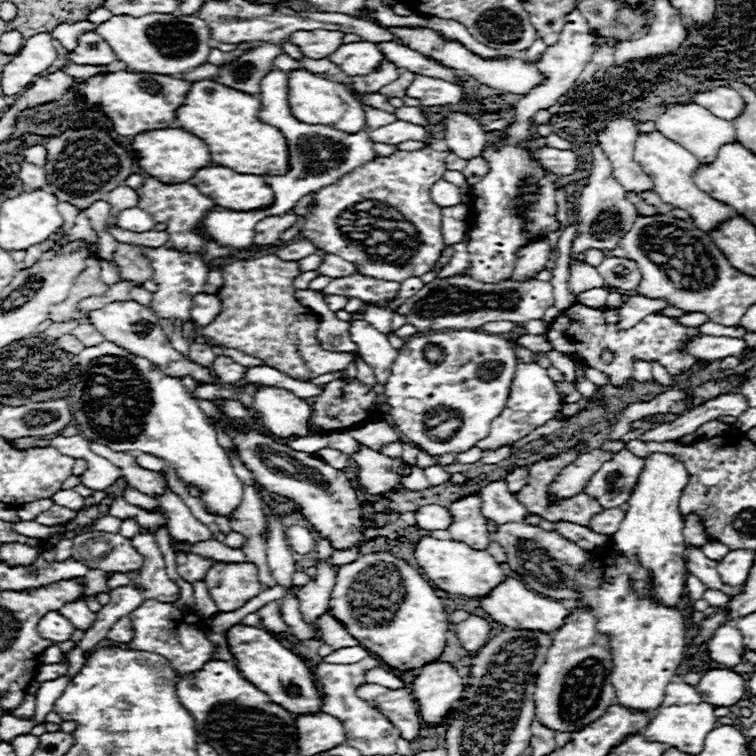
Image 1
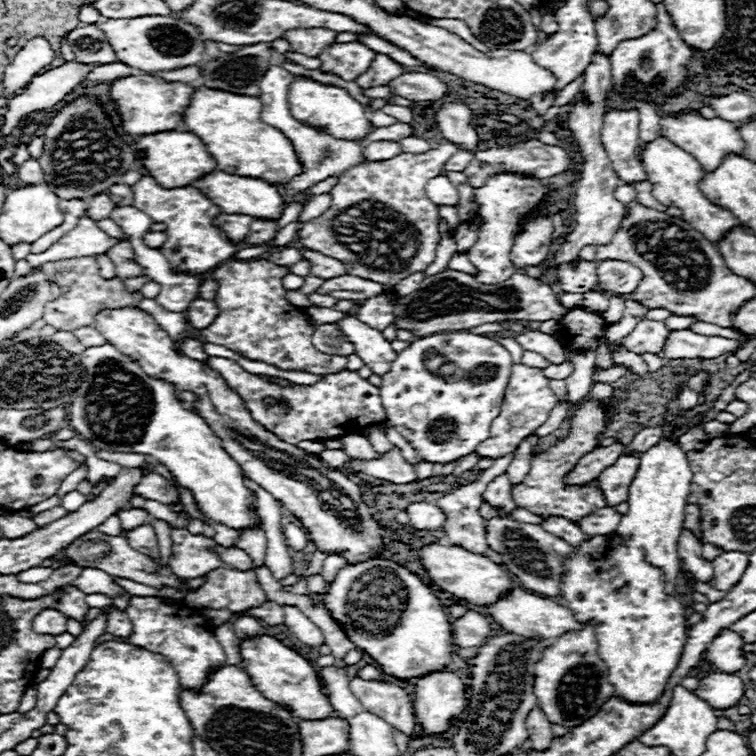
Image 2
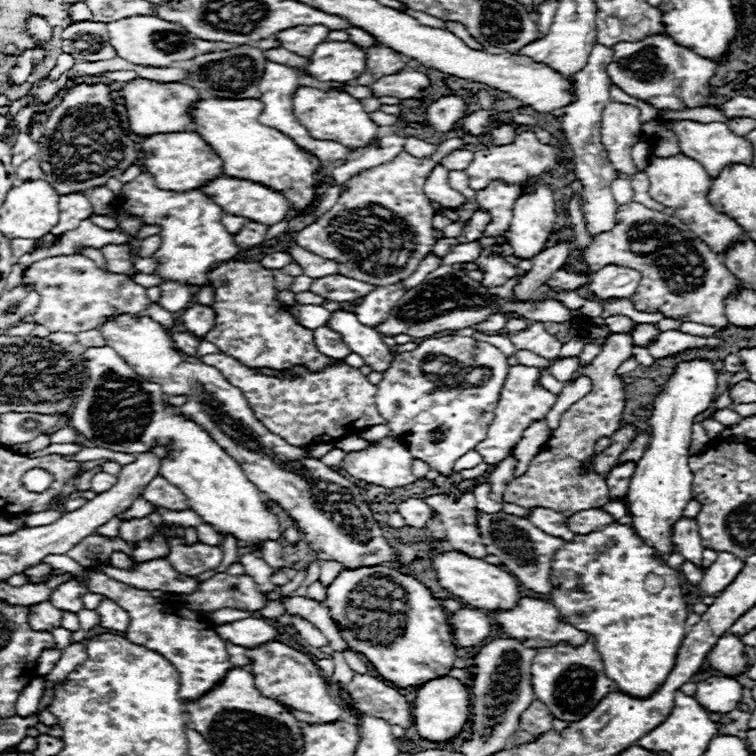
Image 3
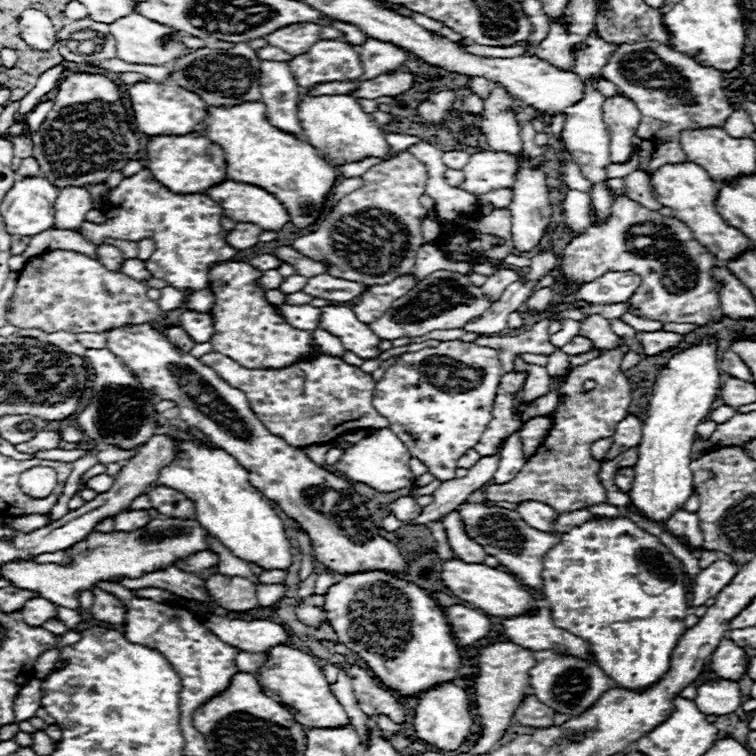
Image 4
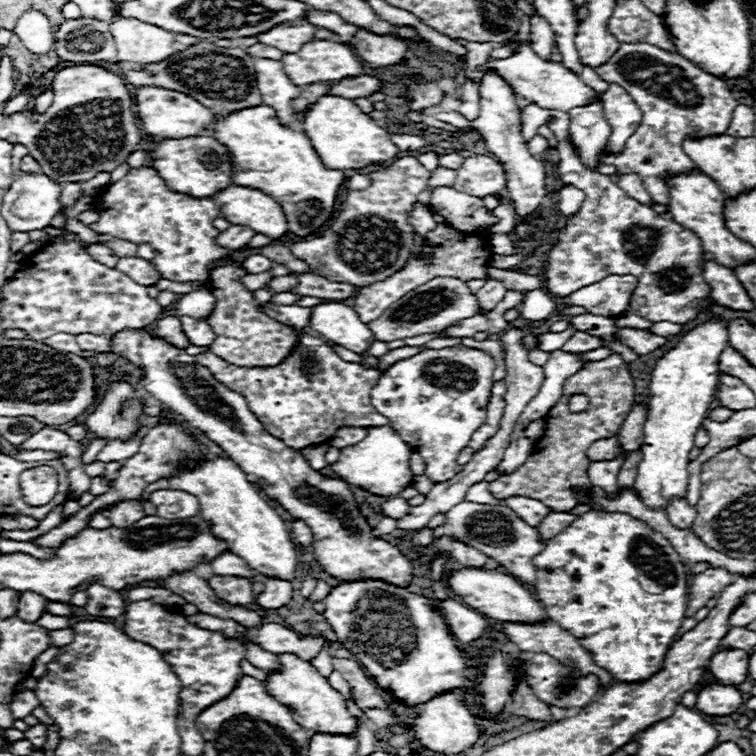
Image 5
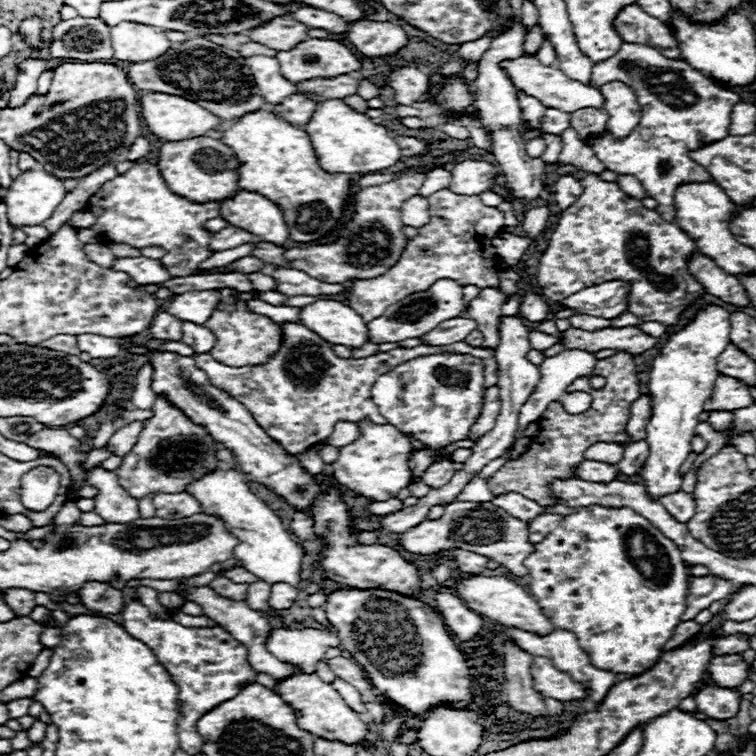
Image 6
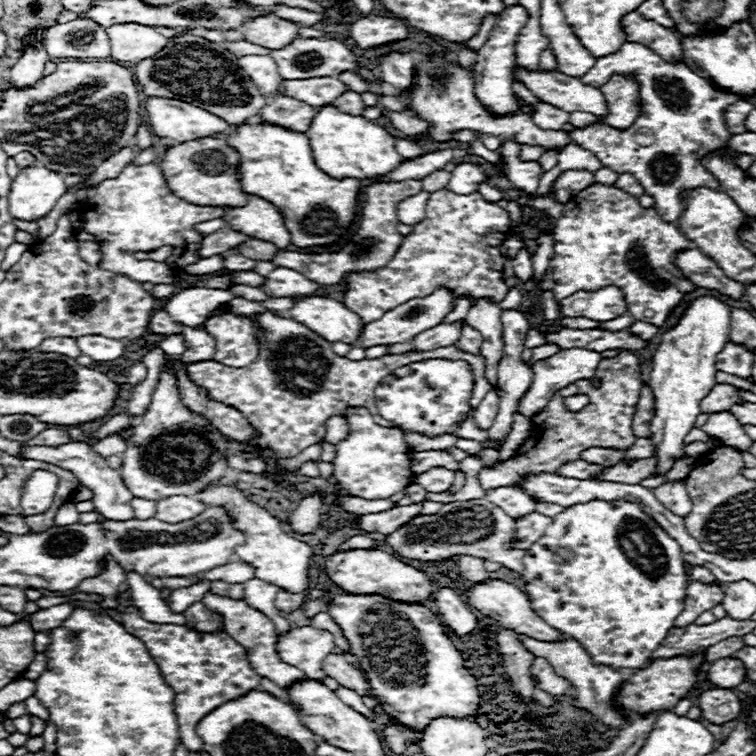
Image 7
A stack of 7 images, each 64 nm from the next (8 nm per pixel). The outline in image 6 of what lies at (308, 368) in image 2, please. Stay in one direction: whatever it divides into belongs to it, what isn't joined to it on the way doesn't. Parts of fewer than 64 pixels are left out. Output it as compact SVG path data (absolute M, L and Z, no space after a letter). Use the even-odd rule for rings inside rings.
M220 288L220 294L222 294L222 300L216 306L216 310L212 312L212 318L208 318L208 322L204 322L204 326L208 326L216 334L216 344L210 354L218 362L222 362L226 366L236 366L236 368L266 364L280 350L282 328L262 314L250 312L246 306L246 300L242 300L238 296L240 294L238 290Z

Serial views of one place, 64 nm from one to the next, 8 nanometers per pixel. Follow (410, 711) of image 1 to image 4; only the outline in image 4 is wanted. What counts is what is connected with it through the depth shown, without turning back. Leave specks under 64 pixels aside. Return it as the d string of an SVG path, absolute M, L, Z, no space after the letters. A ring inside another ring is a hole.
M348 666L348 672L352 678L352 690L358 700L358 706L366 716L384 714L396 724L406 722L406 712L400 704L400 696L394 690L382 686L380 680L370 676L364 668Z

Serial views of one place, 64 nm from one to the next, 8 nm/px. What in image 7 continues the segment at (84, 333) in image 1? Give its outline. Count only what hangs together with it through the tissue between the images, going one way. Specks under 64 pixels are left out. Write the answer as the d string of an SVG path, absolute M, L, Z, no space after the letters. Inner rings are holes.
M96 334L80 336L78 338L78 348L82 354L90 356L94 362L106 362L106 360L116 360L124 352L124 340L112 340Z

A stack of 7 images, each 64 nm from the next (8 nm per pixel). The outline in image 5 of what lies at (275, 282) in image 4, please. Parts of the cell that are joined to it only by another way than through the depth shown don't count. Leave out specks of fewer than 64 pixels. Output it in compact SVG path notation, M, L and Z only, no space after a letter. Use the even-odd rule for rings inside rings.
M264 272L264 274L250 274L248 278L244 278L244 286L248 286L250 290L260 290L266 288L268 282L274 278L272 272Z

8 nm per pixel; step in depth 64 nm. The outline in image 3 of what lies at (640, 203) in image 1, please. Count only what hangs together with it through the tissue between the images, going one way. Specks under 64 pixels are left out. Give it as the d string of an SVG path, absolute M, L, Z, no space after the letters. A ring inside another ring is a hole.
M617 178L611 184L612 194L619 205L632 201L633 190L631 188L631 181L627 178Z

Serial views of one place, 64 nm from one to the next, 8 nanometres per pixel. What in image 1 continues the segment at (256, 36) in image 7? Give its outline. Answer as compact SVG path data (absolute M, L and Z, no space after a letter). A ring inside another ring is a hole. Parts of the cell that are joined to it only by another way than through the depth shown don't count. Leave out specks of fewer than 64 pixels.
M298 30L296 34L290 36L290 42L296 44L304 56L308 58L328 58L334 50L338 50L344 34L342 32L332 32L332 30Z

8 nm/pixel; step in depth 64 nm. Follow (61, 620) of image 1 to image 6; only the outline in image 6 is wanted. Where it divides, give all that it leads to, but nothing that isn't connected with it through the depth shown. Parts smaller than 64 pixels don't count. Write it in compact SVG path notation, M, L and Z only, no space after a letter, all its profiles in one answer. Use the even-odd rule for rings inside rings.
M4 590L6 602L16 610L16 616L30 616L30 612L36 608L36 596L32 590Z

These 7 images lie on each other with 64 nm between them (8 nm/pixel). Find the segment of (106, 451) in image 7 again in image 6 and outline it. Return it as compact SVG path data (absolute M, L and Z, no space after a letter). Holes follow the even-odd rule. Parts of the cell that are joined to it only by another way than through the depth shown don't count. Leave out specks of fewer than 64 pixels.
M104 448L90 452L90 454L86 456L86 468L90 470L90 468L96 468L96 466L100 466L100 464L102 464L102 462L104 462L108 456L110 456L110 452L106 452Z

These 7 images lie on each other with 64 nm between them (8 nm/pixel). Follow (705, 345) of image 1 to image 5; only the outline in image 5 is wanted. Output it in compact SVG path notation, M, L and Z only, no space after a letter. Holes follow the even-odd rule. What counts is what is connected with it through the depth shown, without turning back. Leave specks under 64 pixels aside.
M622 328L620 332L616 332L618 338L622 342L626 342L634 352L638 352L640 356L642 354L650 354L654 352L656 348L664 346L670 338L668 336L658 336L658 334L652 334L648 330L634 330L634 328Z

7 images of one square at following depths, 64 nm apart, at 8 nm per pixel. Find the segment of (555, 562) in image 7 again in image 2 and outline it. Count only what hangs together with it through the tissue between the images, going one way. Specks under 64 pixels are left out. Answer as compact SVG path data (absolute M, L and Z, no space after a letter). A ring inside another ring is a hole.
M618 534L594 536L578 546L578 552L564 562L568 574L562 582L562 600L576 614L578 622L594 620L594 630L600 642L600 656L608 664L608 682L614 684L616 696L630 704L656 702L680 662L686 644L686 612L676 596L664 594L664 576L644 560L640 548L626 548Z

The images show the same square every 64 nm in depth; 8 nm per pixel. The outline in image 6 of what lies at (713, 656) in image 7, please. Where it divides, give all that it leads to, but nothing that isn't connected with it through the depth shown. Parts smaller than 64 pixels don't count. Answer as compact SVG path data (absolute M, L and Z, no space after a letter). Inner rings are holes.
M730 634L714 642L714 656L718 654L738 654L746 652L750 648L750 636L748 634Z

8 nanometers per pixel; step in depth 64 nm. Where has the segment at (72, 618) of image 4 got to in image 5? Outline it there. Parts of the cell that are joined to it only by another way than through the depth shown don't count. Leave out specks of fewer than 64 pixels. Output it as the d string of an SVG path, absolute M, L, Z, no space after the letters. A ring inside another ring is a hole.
M47 600L46 607L48 612L54 615L64 616L68 618L74 616L72 610L70 609L70 606L66 604L62 604L60 602L52 602Z

